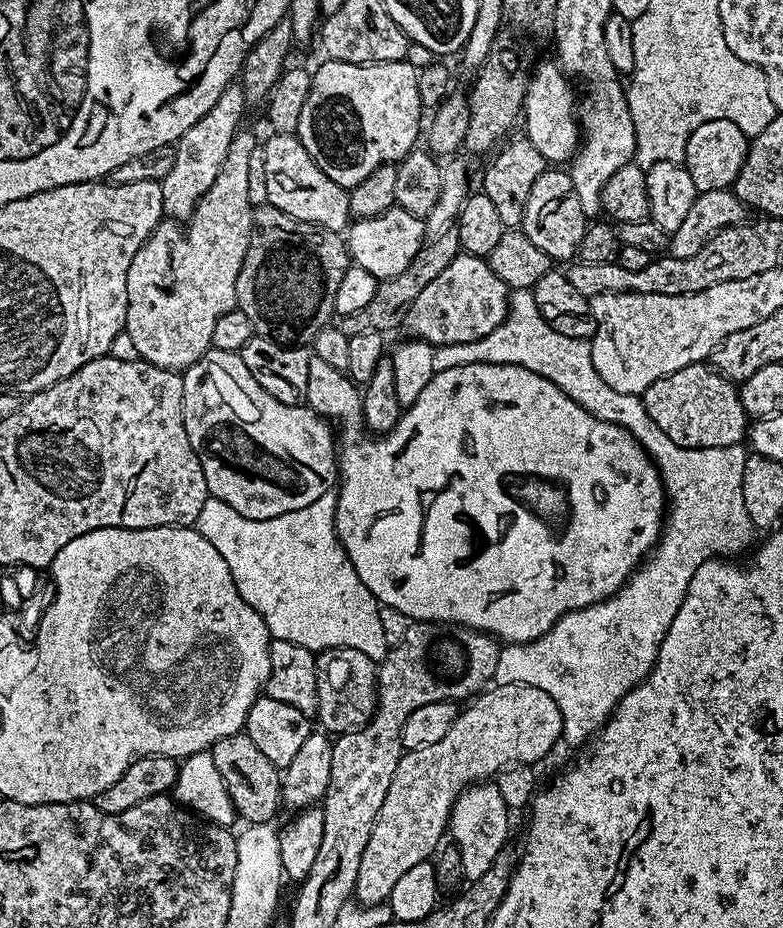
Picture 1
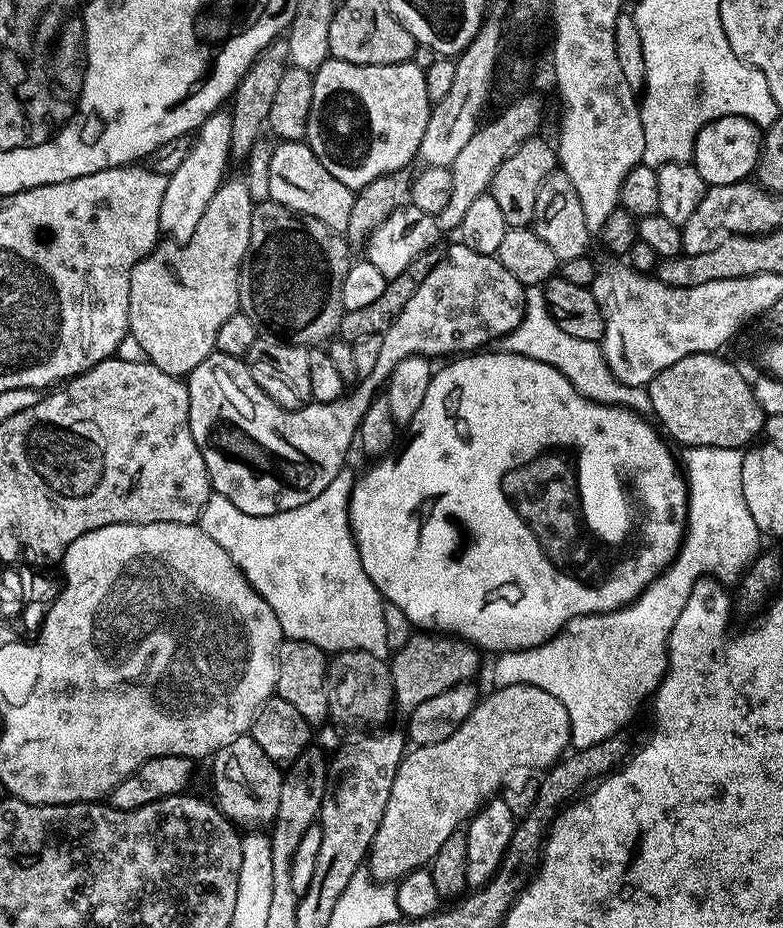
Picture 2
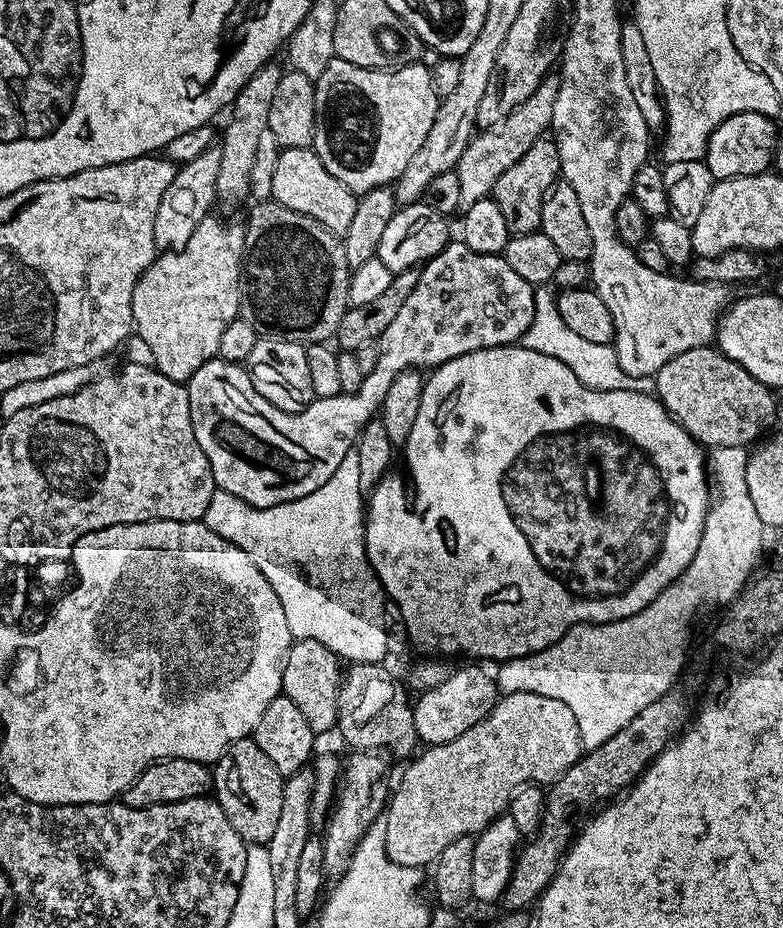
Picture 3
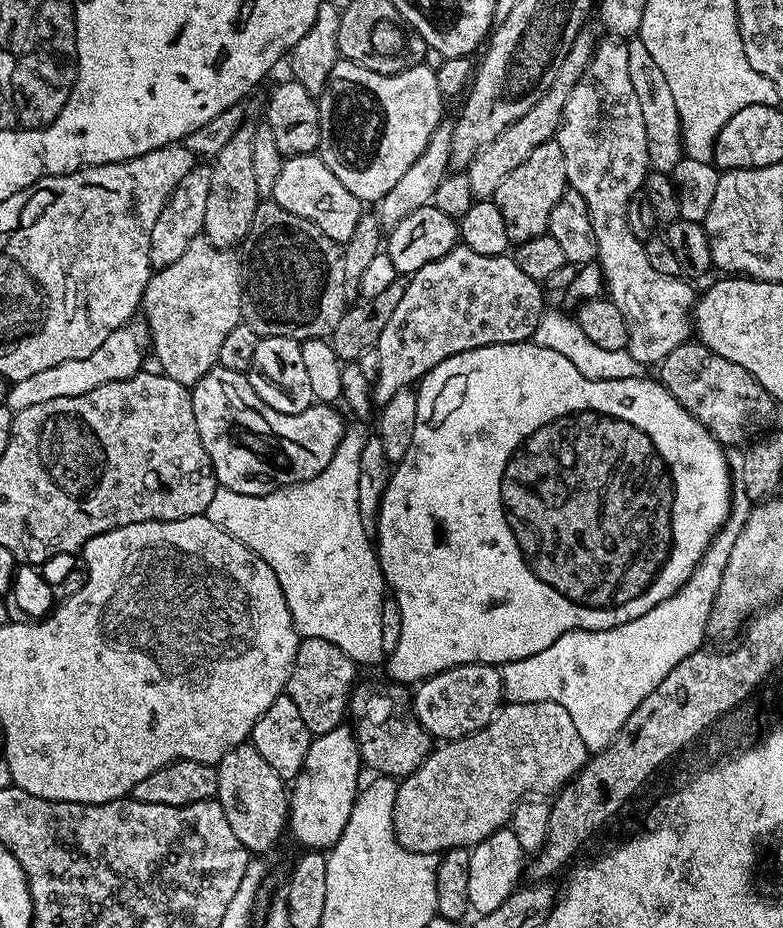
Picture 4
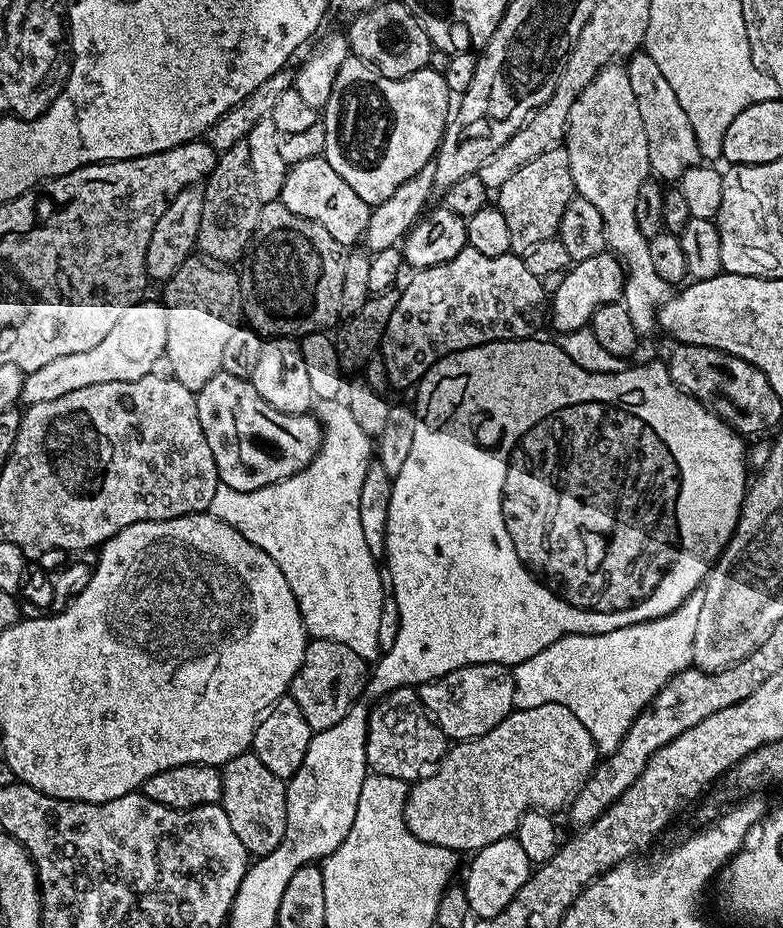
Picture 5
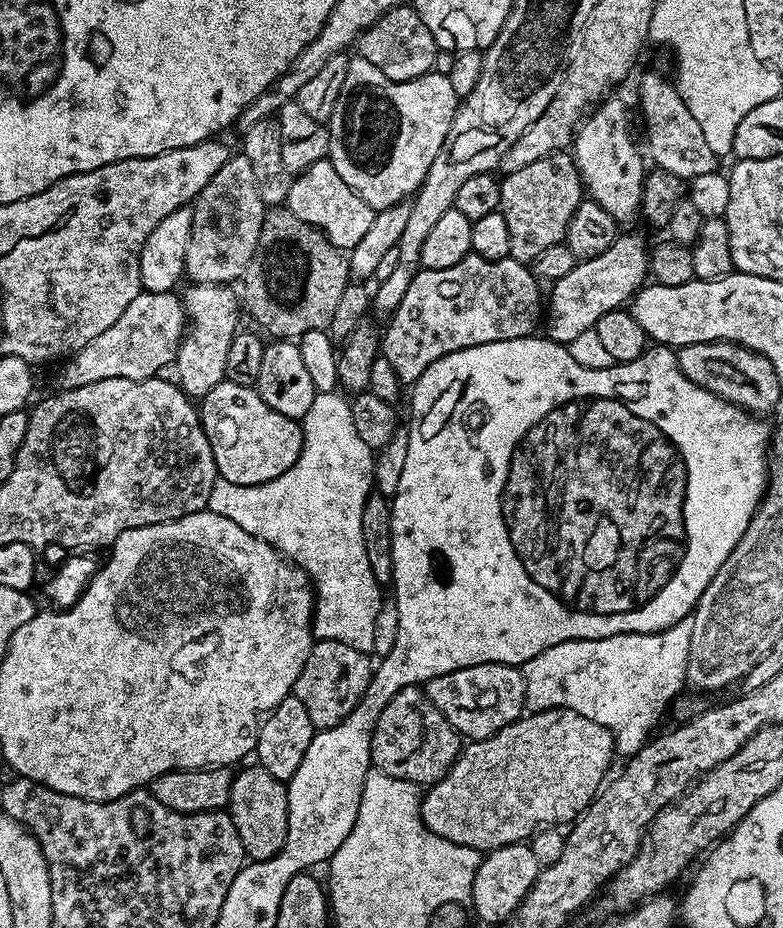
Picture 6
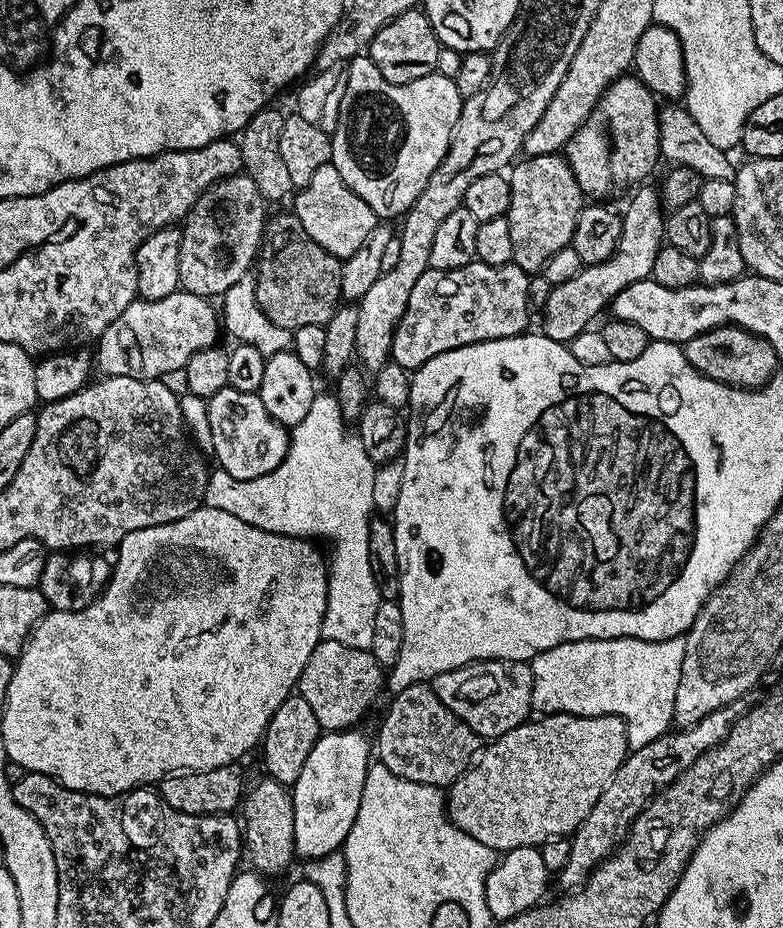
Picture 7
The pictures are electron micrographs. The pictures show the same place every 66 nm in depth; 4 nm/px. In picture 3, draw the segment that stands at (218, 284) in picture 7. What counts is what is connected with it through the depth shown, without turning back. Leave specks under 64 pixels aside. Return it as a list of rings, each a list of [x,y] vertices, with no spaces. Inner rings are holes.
[[[269,62],[254,73],[250,82],[242,86],[242,90],[232,101],[230,113],[232,121],[225,126],[218,140],[220,161],[218,162],[218,182],[216,183],[216,199],[219,207],[236,208],[245,199],[251,197],[250,173],[254,167],[254,153],[262,135],[262,130],[268,128],[270,122],[270,106],[274,103],[274,93],[278,90],[278,82],[282,68],[276,62]]]

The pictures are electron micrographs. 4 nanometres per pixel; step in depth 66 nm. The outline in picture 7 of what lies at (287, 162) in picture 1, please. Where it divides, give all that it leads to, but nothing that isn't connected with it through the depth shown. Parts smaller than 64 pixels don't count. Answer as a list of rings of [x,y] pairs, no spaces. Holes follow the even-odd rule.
[[[331,162],[320,167],[314,178],[310,178],[310,182],[295,193],[295,200],[294,214],[298,222],[302,222],[302,230],[306,230],[306,234],[310,234],[310,238],[314,238],[322,250],[334,254],[341,262],[354,254],[354,250],[358,250],[366,238],[370,238],[370,230],[374,230],[378,223],[374,210],[370,210],[370,206],[366,206],[366,202],[362,202],[362,198],[358,198],[358,194],[354,194],[346,182],[342,182],[342,174],[338,174]]]

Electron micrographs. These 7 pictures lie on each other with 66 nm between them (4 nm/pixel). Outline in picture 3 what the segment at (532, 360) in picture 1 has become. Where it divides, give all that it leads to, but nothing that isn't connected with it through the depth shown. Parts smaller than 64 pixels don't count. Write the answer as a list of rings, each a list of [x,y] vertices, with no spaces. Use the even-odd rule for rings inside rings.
[[[551,287],[536,288],[536,305],[534,306],[534,322],[530,322],[530,330],[526,330],[522,344],[527,351],[538,354],[550,354],[561,366],[574,370],[574,378],[584,384],[585,389],[594,392],[622,392],[628,387],[628,375],[622,366],[618,366],[618,354],[612,344],[590,342],[581,338],[562,322],[562,314],[558,314],[556,305],[557,293]]]

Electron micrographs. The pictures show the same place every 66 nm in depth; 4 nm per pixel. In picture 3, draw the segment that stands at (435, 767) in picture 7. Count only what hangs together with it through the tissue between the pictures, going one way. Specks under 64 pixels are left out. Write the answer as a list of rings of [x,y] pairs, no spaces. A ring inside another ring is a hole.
[[[383,663],[352,664],[349,672],[347,669],[343,673],[340,682],[340,713],[336,715],[338,732],[353,744],[353,749],[380,752],[389,748],[394,755],[408,758],[418,748],[416,728],[412,724],[413,705],[410,696],[408,700],[409,693],[392,681],[391,674],[384,667]]]

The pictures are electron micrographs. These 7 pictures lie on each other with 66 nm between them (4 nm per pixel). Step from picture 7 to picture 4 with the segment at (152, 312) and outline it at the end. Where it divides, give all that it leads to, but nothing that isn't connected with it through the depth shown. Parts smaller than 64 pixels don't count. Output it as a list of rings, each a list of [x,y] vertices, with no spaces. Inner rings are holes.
[[[133,318],[118,330],[114,330],[114,334],[110,334],[110,338],[106,338],[106,342],[102,342],[102,346],[98,346],[98,350],[94,350],[90,358],[74,358],[74,362],[58,362],[58,366],[50,366],[30,378],[15,381],[9,387],[6,403],[13,413],[17,413],[26,410],[26,406],[42,406],[42,402],[51,402],[53,398],[74,398],[78,394],[90,394],[90,390],[106,386],[106,382],[118,382],[136,375],[144,367],[144,357],[149,348],[150,335],[147,323],[143,319]]]

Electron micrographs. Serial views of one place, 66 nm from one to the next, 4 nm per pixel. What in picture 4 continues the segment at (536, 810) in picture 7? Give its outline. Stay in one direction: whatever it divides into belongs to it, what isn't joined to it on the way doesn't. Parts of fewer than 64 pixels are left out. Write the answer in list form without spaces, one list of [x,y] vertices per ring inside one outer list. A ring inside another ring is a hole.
[[[522,702],[521,704],[505,703],[497,712],[496,717],[490,721],[482,730],[471,732],[469,736],[463,736],[457,740],[449,740],[433,747],[428,753],[428,757],[421,762],[418,770],[414,770],[408,776],[399,781],[396,789],[396,801],[394,802],[394,830],[396,831],[396,840],[403,848],[411,852],[434,852],[443,854],[452,848],[467,848],[469,850],[481,844],[490,834],[494,834],[498,829],[505,827],[511,821],[512,811],[519,800],[525,799],[529,794],[549,794],[569,784],[576,775],[584,768],[584,763],[588,761],[590,753],[586,742],[582,742],[574,722],[570,719],[570,714],[558,702]]]

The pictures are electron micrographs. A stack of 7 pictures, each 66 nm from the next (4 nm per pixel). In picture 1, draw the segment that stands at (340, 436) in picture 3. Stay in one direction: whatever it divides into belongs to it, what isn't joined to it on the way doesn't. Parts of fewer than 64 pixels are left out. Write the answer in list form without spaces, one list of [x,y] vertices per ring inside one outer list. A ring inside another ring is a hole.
[[[461,251],[446,270],[431,279],[414,298],[404,316],[403,327],[408,328],[409,337],[433,346],[478,342],[478,338],[486,338],[490,330],[496,330],[508,317],[509,295],[508,284],[490,270],[485,257]],[[212,348],[182,375],[186,438],[190,438],[190,446],[194,446],[198,462],[202,462],[211,499],[226,502],[226,506],[246,518],[269,520],[302,510],[337,487],[338,440],[334,432],[332,436],[333,425],[313,408],[283,404],[262,390],[258,378],[246,370],[246,362],[238,352]]]

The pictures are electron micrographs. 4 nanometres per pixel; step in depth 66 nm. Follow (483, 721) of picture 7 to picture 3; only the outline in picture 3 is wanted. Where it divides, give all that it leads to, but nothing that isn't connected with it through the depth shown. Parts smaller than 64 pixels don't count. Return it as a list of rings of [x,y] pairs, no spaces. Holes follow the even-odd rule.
[[[476,662],[465,664],[468,664],[465,668],[456,668],[453,672],[451,669],[442,682],[415,697],[412,724],[416,728],[417,741],[428,746],[454,742],[458,734],[466,734],[470,726],[482,722],[482,718],[486,718],[486,714],[496,705],[498,693],[493,673],[483,672],[480,669],[483,667]]]

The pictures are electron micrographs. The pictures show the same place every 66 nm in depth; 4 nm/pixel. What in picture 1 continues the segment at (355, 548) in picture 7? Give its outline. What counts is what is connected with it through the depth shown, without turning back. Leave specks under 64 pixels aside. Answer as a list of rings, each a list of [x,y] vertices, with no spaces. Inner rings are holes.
[[[336,492],[322,494],[310,506],[302,510],[294,510],[290,514],[282,514],[269,520],[255,520],[238,514],[226,502],[209,499],[202,506],[202,514],[198,514],[195,527],[226,558],[226,566],[230,566],[230,574],[238,586],[238,594],[266,622],[273,640],[294,642],[298,646],[308,648],[319,654],[326,648],[353,648],[362,650],[366,658],[381,661],[387,654],[390,645],[382,635],[382,618],[380,604],[366,590],[362,578],[358,578],[358,570],[350,562],[346,550],[341,546],[336,533]]]

